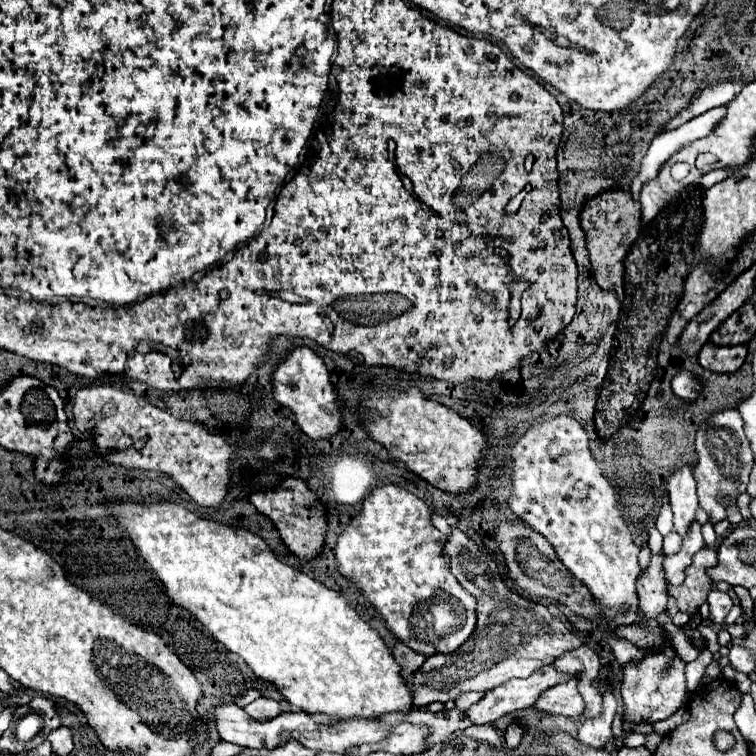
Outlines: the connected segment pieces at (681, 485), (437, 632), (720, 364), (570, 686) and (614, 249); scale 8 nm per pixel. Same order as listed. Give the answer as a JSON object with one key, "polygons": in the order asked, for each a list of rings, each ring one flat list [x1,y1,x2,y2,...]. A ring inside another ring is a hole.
{"polygons":[[[690,466,676,470,668,478,668,498,674,512,674,528,680,536,686,536,692,522,696,520,696,510,698,510,696,482]],[[388,484,388,486,376,488,376,490,364,500,364,506,362,506,360,514,358,514,358,516,348,524,348,528,340,534,338,546,336,546,336,560,338,560,338,570,340,570,340,574,346,576,346,578,350,578,350,580,362,590,362,594,364,594,364,596,374,604,374,608,384,616,388,628,390,628,406,646,410,646,412,650,422,652,422,654,426,654,426,656,432,656,432,654,438,654,438,652,450,654,450,652,458,650,458,646,460,646,464,640,468,640,468,636,474,632,474,626,476,626,476,600,474,600,472,594,468,594,468,592,458,584,458,580,452,576,450,566,448,566,448,558,444,556,446,536,444,536,438,528,434,528,430,516,432,516,432,510,428,508,426,502,422,502,420,498,416,498,414,494,410,494,406,488],[434,610,440,610,440,616,438,616,440,620,434,618]],[[706,342,698,354,700,366,712,372,736,372,748,356,748,344,716,346]],[[570,680,566,684,558,684,558,686,552,686,550,690,546,690,534,706,540,712,562,714,568,718,580,718,580,714,584,710,584,700,580,698,576,680]],[[614,190,614,192,604,192,596,198,592,198,580,216,580,224,582,230,586,234,586,248,590,252,590,262,592,262,592,272,594,272,594,280,602,290,612,290,618,294,618,300,624,298,624,258,628,254,630,242,634,242,638,238,640,232,640,202,632,200,632,196,628,192,622,190]]]}

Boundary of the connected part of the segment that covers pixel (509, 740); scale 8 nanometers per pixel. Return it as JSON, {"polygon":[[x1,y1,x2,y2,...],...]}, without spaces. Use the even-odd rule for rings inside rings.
{"polygon":[[510,722,510,726,506,728,506,744,510,748,516,748,520,742,522,742,522,736,524,736,524,728,518,724,518,722]]}

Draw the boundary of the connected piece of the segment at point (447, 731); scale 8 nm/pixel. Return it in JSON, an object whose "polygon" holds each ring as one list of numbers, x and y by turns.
{"polygon":[[458,708,454,710,442,710,442,712,428,712,428,710,414,710,412,714,406,716,408,722,412,724,426,724,432,728,430,740,432,742,446,742,456,730,464,730,468,726,472,726,472,720,460,712]]}

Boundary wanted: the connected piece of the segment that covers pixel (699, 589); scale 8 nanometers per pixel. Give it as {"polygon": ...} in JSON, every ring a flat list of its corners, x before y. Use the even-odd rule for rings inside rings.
{"polygon":[[702,548,690,568,686,568,686,580,682,586,668,586,672,598,676,598,678,608,690,616,694,616,702,604,706,604,708,592,714,588,712,580,706,576,706,570,716,566,716,552,710,548]]}

